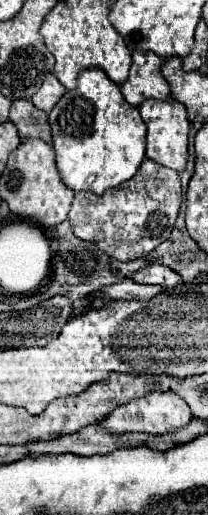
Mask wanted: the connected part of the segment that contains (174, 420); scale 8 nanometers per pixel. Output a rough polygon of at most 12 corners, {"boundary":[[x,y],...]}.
{"boundary":[[150,393],[116,407],[102,427],[174,433],[192,419],[176,393]]}

